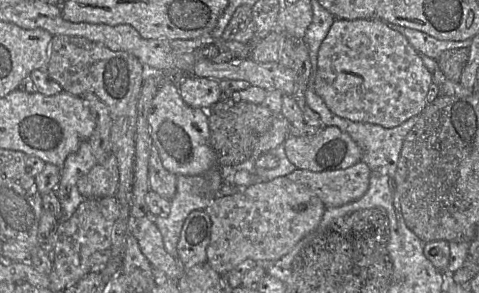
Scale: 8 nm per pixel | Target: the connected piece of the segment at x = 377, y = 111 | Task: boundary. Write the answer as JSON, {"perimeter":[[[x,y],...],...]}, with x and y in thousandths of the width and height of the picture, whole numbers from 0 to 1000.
{"perimeter":[[[789,58],[699,65],[664,174],[656,307],[693,386],[737,416],[775,420],[802,437],[833,430],[887,372],[902,283],[904,259],[879,188],[846,123]]]}

